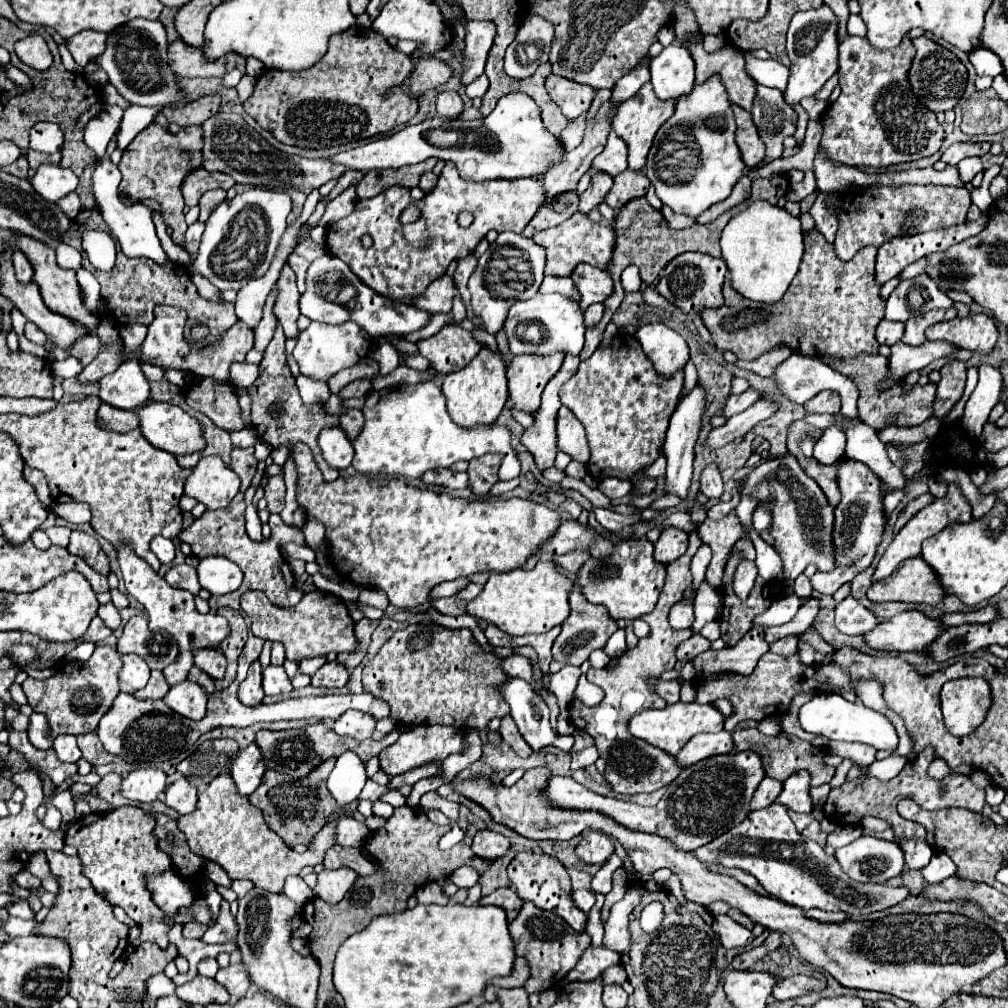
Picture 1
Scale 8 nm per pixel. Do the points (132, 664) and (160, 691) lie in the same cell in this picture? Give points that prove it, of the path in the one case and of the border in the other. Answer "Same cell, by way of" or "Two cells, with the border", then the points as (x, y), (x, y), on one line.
Two cells, with the border (136, 691), (141, 690), (144, 686), (146, 686), (151, 676), (151, 669)

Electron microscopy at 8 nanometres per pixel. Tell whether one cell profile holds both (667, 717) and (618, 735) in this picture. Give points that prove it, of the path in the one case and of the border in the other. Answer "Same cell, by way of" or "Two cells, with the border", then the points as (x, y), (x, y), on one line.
Two cells, with the border (667, 705), (662, 709), (648, 708), (636, 714), (630, 720), (629, 731), (637, 739), (657, 746), (668, 754), (675, 755)

